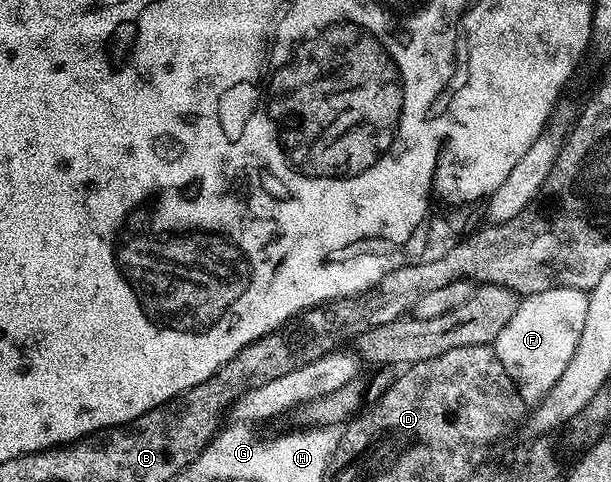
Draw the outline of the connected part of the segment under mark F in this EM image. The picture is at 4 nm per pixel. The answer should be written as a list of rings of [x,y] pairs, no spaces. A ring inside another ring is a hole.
[[[573,288],[547,289],[524,295],[518,301],[510,323],[496,337],[493,343],[496,358],[518,385],[520,396],[527,406],[544,402],[570,363],[587,320],[588,303],[588,293]]]

